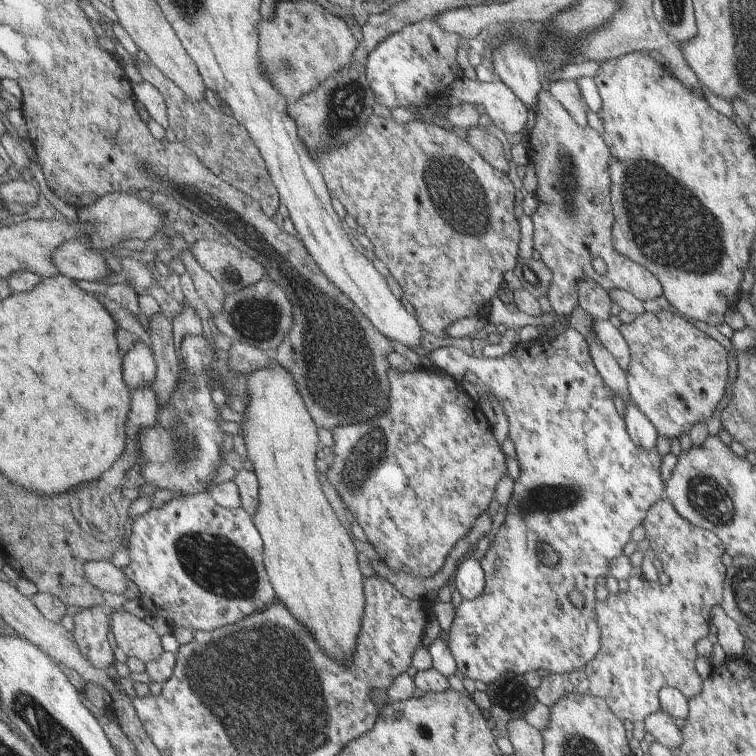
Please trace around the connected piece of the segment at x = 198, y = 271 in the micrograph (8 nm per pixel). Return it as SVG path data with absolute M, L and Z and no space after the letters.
M181 251L178 256L193 281L196 294L200 296L211 316L221 311L225 291L206 270L197 264L189 251Z

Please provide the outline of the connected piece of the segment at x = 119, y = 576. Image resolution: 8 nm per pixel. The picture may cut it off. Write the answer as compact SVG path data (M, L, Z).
M107 560L84 562L84 575L101 593L123 594L128 578L123 568L119 569L113 562Z

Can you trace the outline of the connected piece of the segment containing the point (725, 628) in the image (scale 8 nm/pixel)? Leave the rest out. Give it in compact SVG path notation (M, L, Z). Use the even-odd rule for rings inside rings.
M715 607L711 613L711 622L715 626L717 643L721 646L726 657L737 657L744 652L743 633L739 625L723 612L723 609Z

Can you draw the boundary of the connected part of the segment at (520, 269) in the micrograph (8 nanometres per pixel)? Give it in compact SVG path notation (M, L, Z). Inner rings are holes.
M519 257L518 264L515 265L515 270L512 270L515 278L519 280L523 289L527 290L535 298L546 296L546 290L552 272L549 267L541 260L534 260L532 257Z

